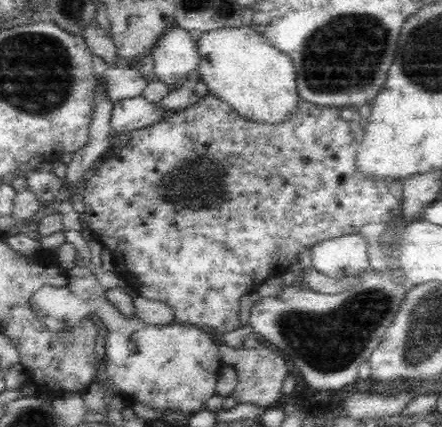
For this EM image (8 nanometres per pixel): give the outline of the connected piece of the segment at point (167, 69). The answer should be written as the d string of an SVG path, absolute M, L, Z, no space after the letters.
M176 27L169 30L150 50L153 80L165 84L167 92L189 85L189 72L196 67L196 56L191 44L187 29Z

